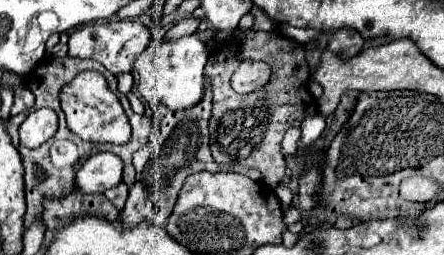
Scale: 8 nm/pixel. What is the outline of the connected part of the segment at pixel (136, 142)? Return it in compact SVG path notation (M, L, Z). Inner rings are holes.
M106 72L104 74L106 76L106 80L108 80L108 86L110 86L110 90L118 96L118 100L120 100L120 104L124 106L124 110L126 110L126 116L128 116L128 120L130 120L130 126L132 126L132 138L126 142L126 144L122 144L122 146L114 146L114 144L108 144L104 150L108 150L108 152L114 152L116 156L120 156L122 158L122 162L124 162L124 182L128 184L128 186L132 186L134 184L134 166L132 166L132 154L136 152L136 150L140 150L140 148L144 148L146 144L148 144L148 136L150 136L150 132L152 132L152 118L148 118L148 116L138 116L132 108L130 108L130 102L128 102L128 98L116 88L116 76L114 74L110 74L110 72Z

